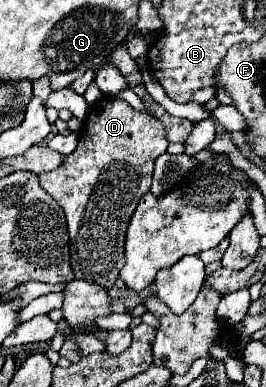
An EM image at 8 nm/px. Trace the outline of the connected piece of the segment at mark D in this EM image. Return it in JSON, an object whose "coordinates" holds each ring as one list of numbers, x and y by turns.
{"coordinates":[[111,97,101,99,91,105,89,117,83,121,79,133,77,149,65,157,65,161,49,171,39,175,39,183,43,189,63,207,71,237,71,269,75,279,83,279,87,283,95,283,103,289,111,289,119,277,121,267,125,265,125,235,129,219,139,203,139,199,149,191,153,177,155,159,165,153,169,147,167,131,159,119,147,113,135,111,127,101]]}

